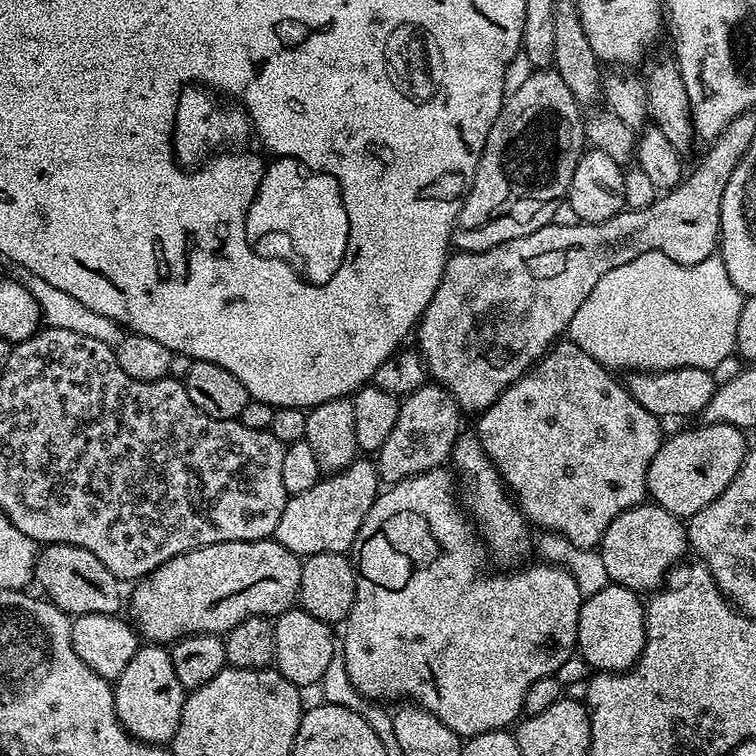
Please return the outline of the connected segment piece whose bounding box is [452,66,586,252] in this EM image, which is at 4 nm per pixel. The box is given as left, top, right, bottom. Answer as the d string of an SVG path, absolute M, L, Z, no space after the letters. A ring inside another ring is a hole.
M549 66L533 70L520 89L507 93L502 110L490 126L482 158L476 167L472 187L464 193L464 202L452 234L452 244L461 252L484 252L495 244L522 238L549 223L550 206L563 201L574 178L574 170L586 151L581 101L570 94L566 82Z

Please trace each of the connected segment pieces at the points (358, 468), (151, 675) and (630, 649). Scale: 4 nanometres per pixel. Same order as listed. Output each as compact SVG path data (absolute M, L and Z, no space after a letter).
M371 459L353 460L352 465L343 472L325 475L317 484L310 486L310 490L289 496L282 510L282 518L278 518L274 538L286 546L286 550L301 558L323 552L347 553L348 547L357 543L362 522L376 500L381 484Z
M148 642L140 647L134 654L134 658L130 658L126 670L114 682L114 706L120 725L137 740L143 740L146 744L164 746L171 742L178 730L178 722L182 718L185 695L186 690L182 682L178 682L178 674L174 670L171 651L156 642Z
M608 583L605 588L598 590L598 594L587 597L580 605L576 635L578 656L596 672L627 672L634 667L644 649L645 615L645 601L637 593L620 584Z

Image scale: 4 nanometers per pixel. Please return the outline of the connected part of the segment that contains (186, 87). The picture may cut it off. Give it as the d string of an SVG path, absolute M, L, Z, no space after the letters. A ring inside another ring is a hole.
M184 80L180 84L184 91L176 107L176 124L172 124L172 132L168 132L168 152L172 152L172 161L179 162L185 169L191 170L206 160L224 160L224 156L236 156L250 151L248 144L236 144L247 136L253 135L248 104L240 104L240 96L232 92L232 88L216 88L216 84L200 84L200 80Z

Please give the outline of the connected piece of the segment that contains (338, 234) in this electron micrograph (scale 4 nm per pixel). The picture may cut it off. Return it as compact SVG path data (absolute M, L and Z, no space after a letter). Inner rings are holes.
M294 158L284 160L284 164L272 166L268 180L262 180L260 200L255 200L250 213L253 221L261 220L268 227L265 236L252 235L252 244L260 248L260 256L273 262L289 260L295 271L309 284L325 284L342 266L344 251L348 245L348 219L344 209L344 199L340 196L340 186L327 176L312 176L305 168L296 168Z

